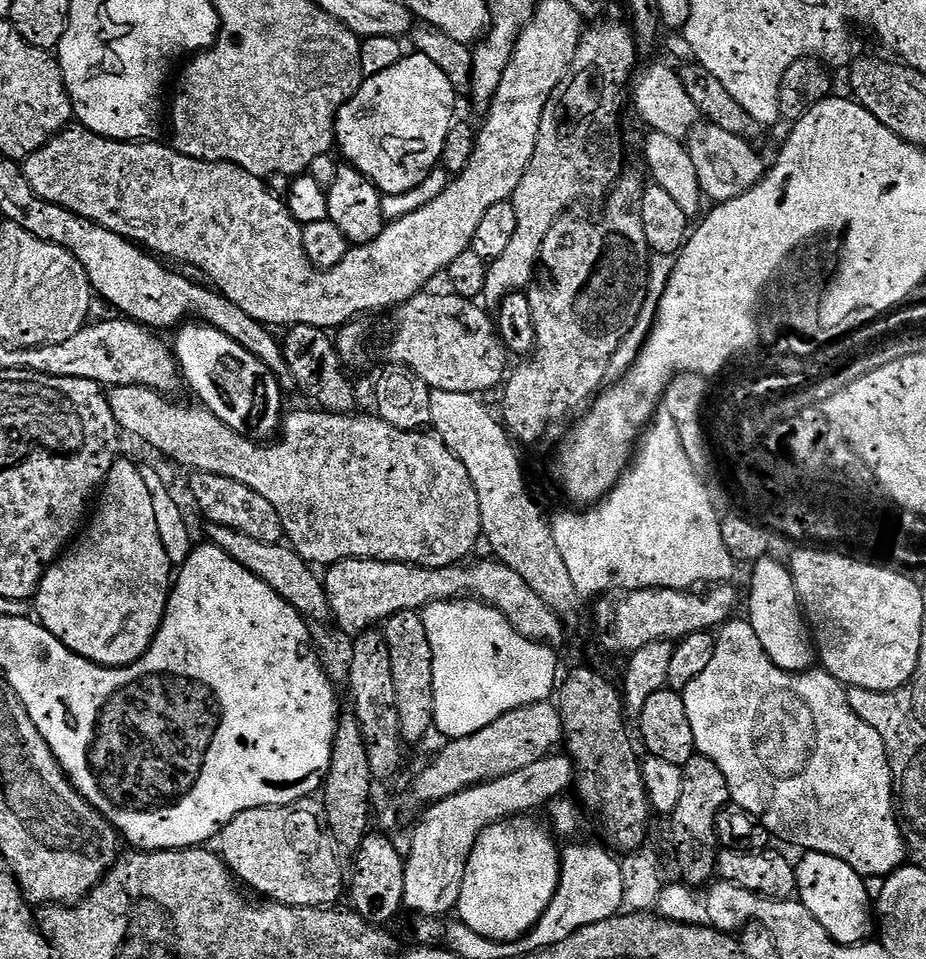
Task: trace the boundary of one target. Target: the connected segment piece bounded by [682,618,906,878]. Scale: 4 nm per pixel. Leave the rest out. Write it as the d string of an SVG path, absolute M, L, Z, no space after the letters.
M733 618L719 629L714 659L710 662L710 666L706 666L706 670L702 670L702 674L698 674L698 678L694 678L694 682L690 682L690 686L684 688L682 695L686 714L690 718L690 730L694 730L697 753L710 758L710 762L714 762L718 770L722 770L722 775L726 778L726 786L730 786L731 803L754 814L754 818L758 818L762 826L766 826L769 837L776 839L777 836L788 844L797 844L804 852L832 855L848 863L863 878L870 878L870 876L887 878L905 863L904 836L900 833L898 809L894 803L892 790L892 771L886 746L882 746L882 738L878 738L878 730L870 730L870 726L866 726L866 722L862 722L862 718L858 718L858 714L850 710L845 685L834 679L829 672L823 670L787 672L774 666L766 650L762 650L762 642L758 642L758 634L754 634L754 626L750 626L747 619Z

